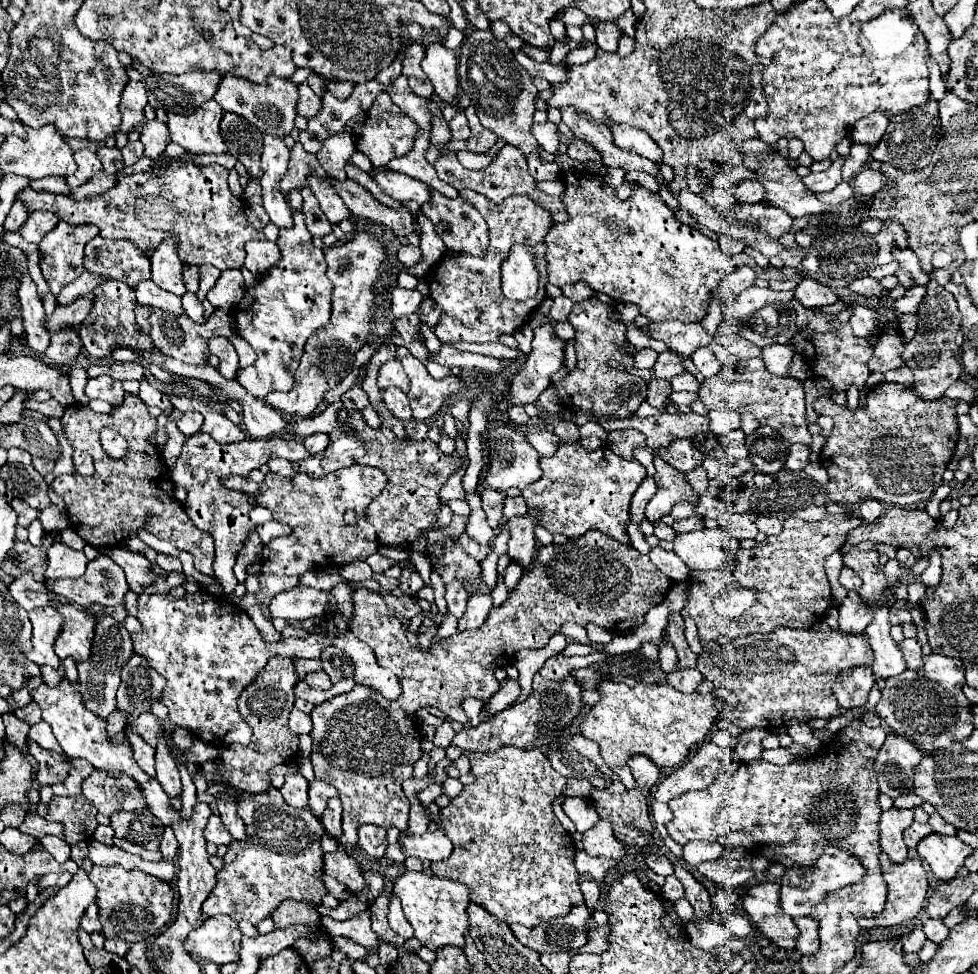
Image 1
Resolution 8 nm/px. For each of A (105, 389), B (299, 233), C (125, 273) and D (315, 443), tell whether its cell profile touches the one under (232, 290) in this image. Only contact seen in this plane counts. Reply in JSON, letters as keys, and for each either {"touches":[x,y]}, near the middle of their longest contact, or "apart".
{"A":"apart","B":{"touches":[241,298]},"C":"apart","D":"apart"}

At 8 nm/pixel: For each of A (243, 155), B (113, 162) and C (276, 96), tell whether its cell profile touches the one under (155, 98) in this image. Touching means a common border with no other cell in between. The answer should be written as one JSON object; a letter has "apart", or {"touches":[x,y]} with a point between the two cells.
{"A":"apart","B":"apart","C":{"touches":[216,85]}}

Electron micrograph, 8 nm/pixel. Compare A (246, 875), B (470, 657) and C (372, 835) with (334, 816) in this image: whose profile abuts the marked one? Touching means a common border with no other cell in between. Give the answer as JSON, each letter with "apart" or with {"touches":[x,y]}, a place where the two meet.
{"A":{"touches":[322,824]},"B":{"touches":[341,817]},"C":"apart"}

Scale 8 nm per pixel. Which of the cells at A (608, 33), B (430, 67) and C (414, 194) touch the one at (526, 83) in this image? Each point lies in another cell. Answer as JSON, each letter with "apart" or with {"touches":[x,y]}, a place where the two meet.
{"A":"apart","B":{"touches":[457,72]},"C":"apart"}

